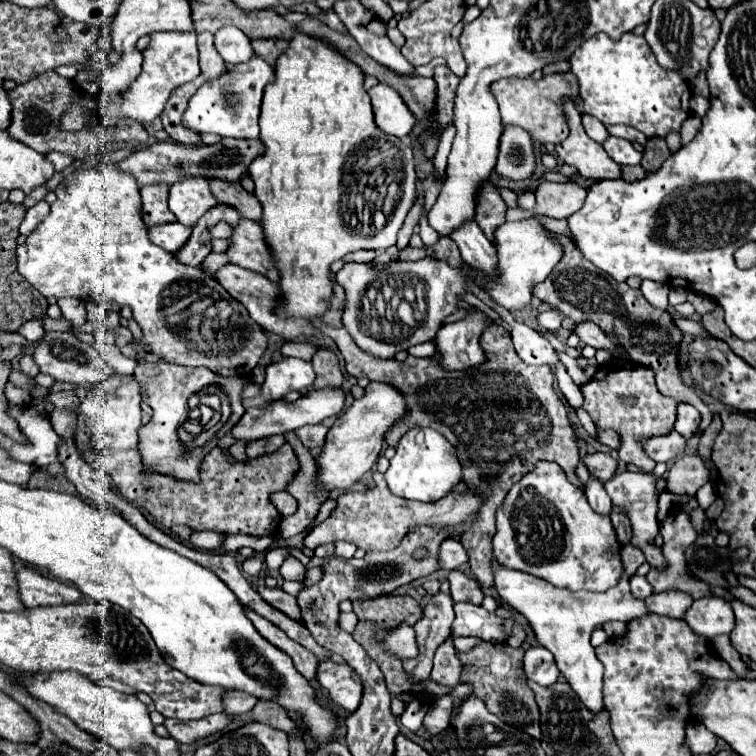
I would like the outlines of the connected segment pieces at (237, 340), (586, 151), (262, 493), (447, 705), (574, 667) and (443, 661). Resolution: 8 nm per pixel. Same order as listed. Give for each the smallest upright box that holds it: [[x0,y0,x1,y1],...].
[[16,160,268,376],[556,102,622,180],[100,444,300,536],[424,696,454,736],[492,560,650,712],[432,640,460,686]]

